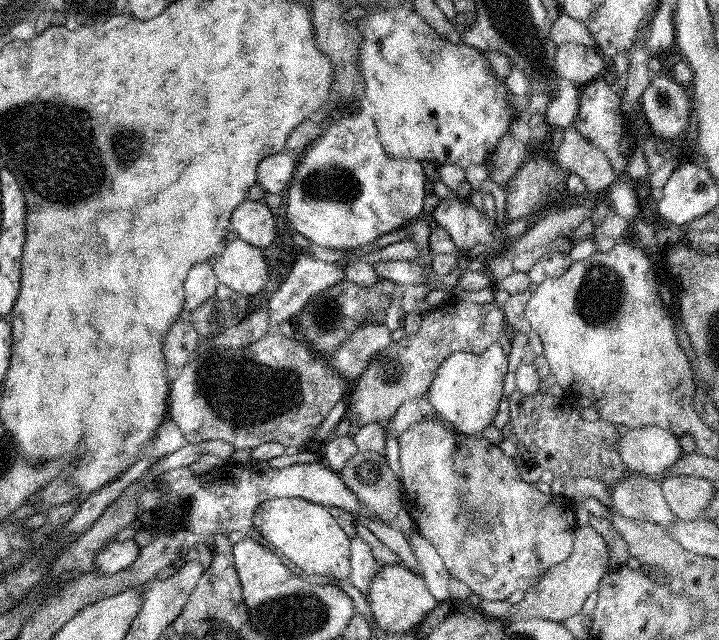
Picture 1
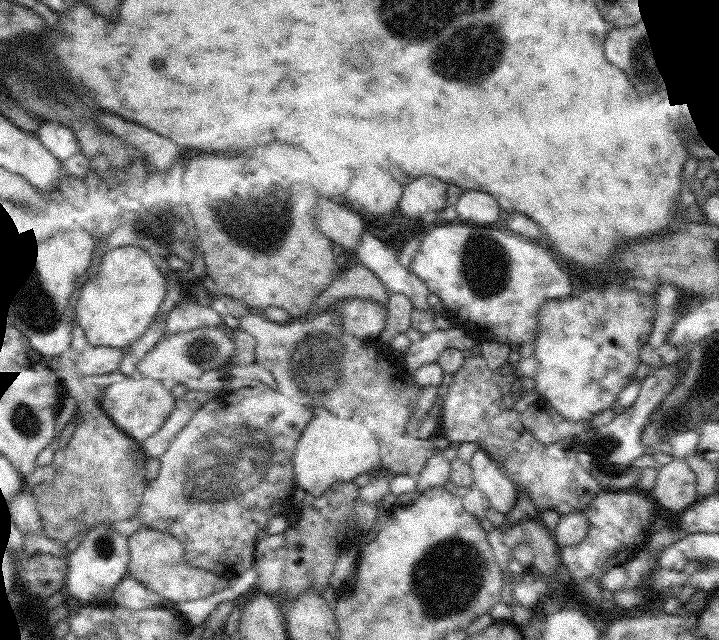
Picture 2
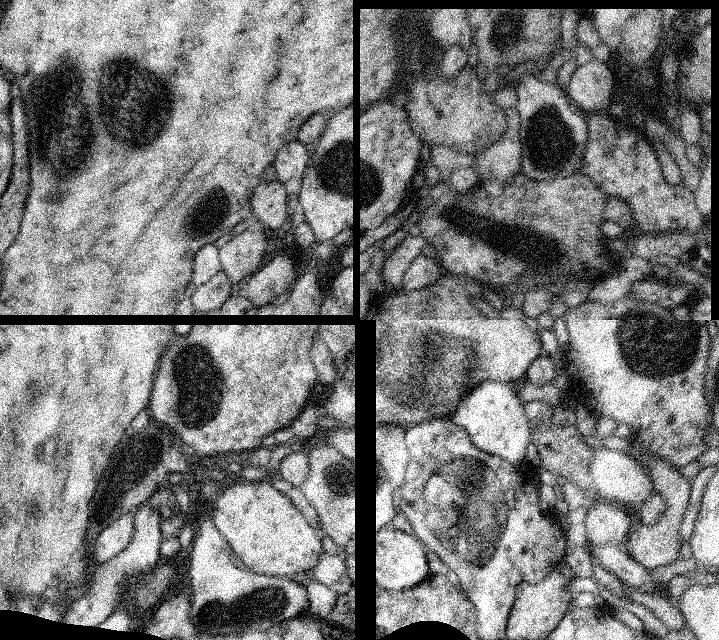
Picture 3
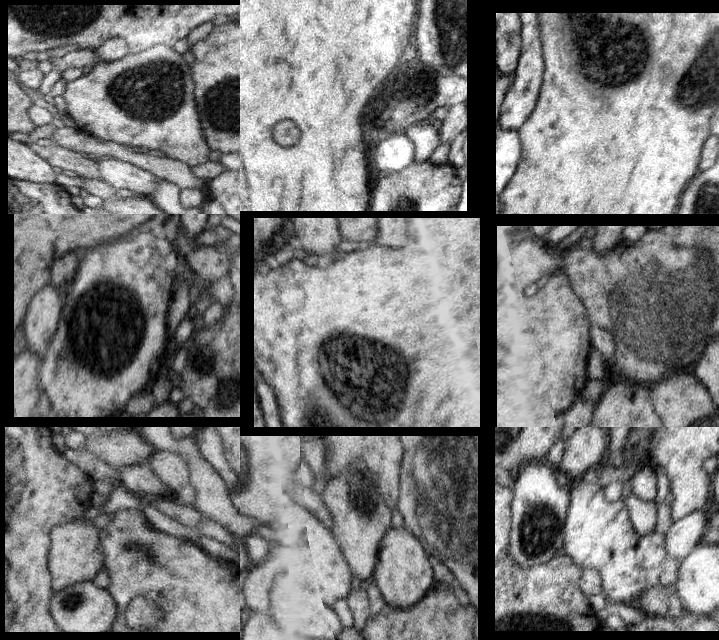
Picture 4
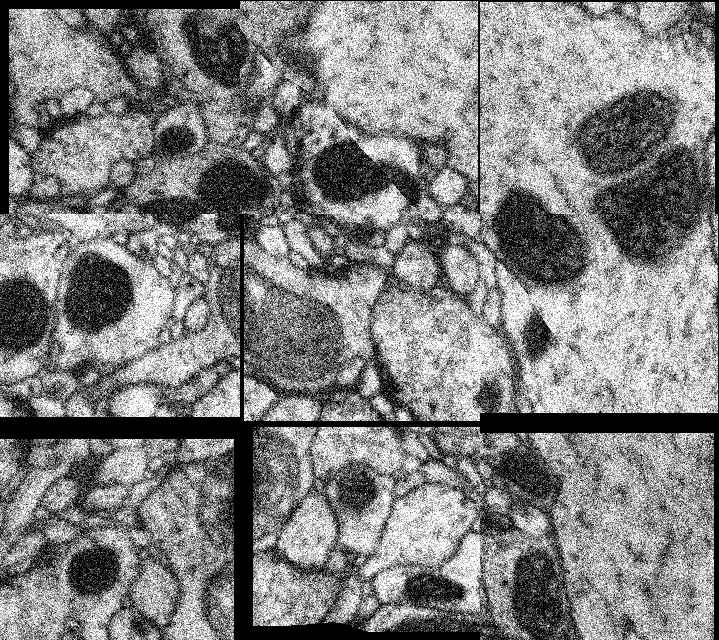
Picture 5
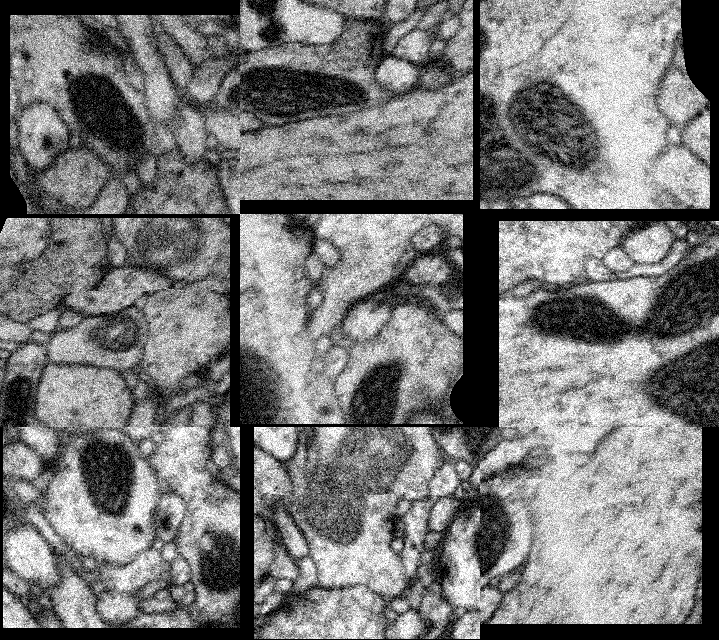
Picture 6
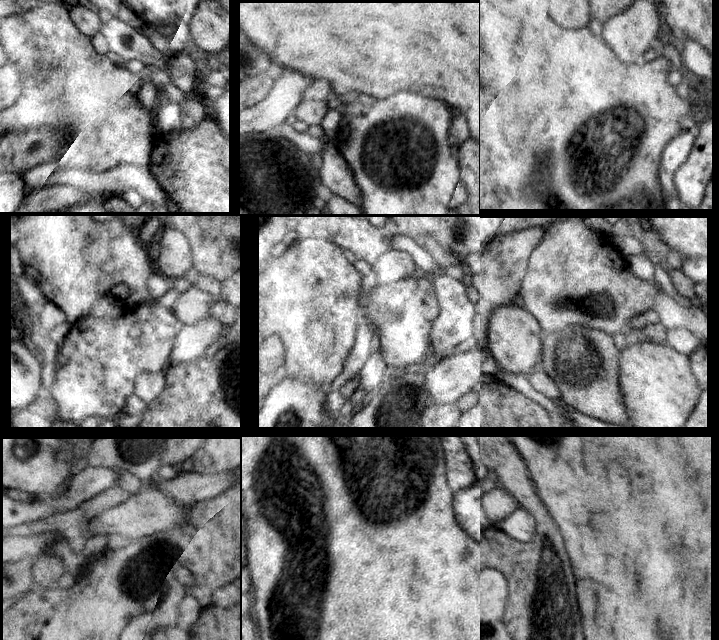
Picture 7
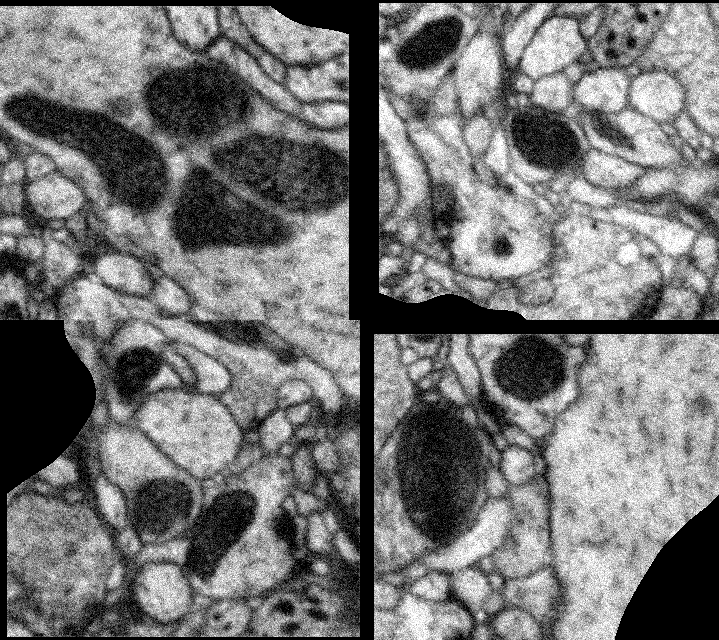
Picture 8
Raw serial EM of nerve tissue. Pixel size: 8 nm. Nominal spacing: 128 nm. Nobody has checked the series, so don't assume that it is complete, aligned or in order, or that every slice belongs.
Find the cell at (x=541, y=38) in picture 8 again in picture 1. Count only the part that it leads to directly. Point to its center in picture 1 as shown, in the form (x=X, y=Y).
(x=468, y=390)

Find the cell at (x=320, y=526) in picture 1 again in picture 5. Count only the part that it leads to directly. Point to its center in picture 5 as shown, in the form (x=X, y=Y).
(x=423, y=528)

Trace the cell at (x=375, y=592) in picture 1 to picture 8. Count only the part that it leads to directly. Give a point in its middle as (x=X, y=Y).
(x=161, y=591)

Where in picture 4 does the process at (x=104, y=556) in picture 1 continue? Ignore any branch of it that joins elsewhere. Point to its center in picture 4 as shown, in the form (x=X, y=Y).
(x=393, y=155)

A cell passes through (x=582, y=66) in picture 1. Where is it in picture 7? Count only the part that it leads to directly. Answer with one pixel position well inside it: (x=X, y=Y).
(x=174, y=262)

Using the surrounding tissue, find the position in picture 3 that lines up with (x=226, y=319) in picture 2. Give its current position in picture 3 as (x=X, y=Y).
(x=307, y=442)

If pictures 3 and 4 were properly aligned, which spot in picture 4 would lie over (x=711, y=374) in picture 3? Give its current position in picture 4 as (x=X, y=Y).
(x=210, y=107)

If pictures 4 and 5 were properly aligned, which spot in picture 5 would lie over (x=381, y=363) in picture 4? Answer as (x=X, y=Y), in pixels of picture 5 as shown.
(x=604, y=125)

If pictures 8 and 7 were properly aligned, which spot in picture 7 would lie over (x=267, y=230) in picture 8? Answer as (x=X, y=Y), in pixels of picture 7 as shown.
(x=555, y=141)

